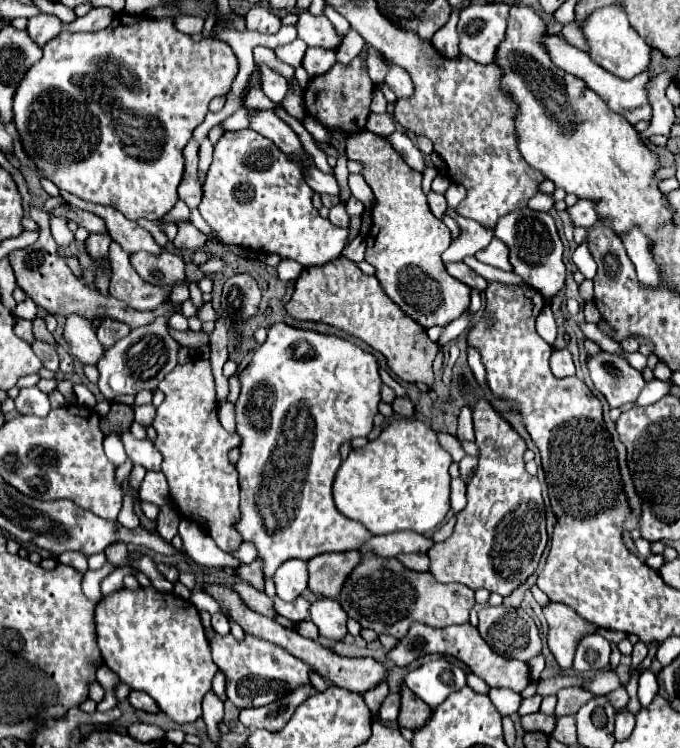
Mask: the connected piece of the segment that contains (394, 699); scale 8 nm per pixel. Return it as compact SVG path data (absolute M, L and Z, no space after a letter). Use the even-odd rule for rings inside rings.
M387 694L387 698L383 700L381 708L379 708L379 718L383 722L387 720L397 720L397 714L399 714L399 694Z

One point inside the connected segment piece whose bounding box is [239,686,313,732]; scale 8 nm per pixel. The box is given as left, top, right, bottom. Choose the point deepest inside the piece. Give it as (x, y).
(273, 717)

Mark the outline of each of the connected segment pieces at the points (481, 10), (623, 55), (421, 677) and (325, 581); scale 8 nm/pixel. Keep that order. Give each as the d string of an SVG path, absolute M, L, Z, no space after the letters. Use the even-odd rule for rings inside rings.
M505 2L463 8L457 24L461 54L481 64L493 62L495 50L505 38L507 20L509 6Z
M611 4L611 6L603 6L599 10L593 10L583 20L581 32L583 32L585 40L587 40L591 60L597 62L601 68L605 68L607 72L615 74L621 80L631 80L633 76L637 76L639 72L643 72L649 66L649 62L651 62L651 58L649 58L651 48L631 28L629 18L627 18L623 6L619 6L619 4Z
M439 658L411 670L405 676L405 684L411 688L411 692L417 698L435 708L451 692L461 690L467 682L465 682L465 672L461 668L449 664L445 658Z
M351 550L345 554L317 554L309 564L309 588L319 596L337 598L343 582L351 570L361 562L361 552Z

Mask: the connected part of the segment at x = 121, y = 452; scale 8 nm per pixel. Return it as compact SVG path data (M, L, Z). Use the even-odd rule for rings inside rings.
M111 434L111 436L105 438L105 454L115 466L121 466L127 460L125 448L121 446L121 440L119 440L117 434Z

